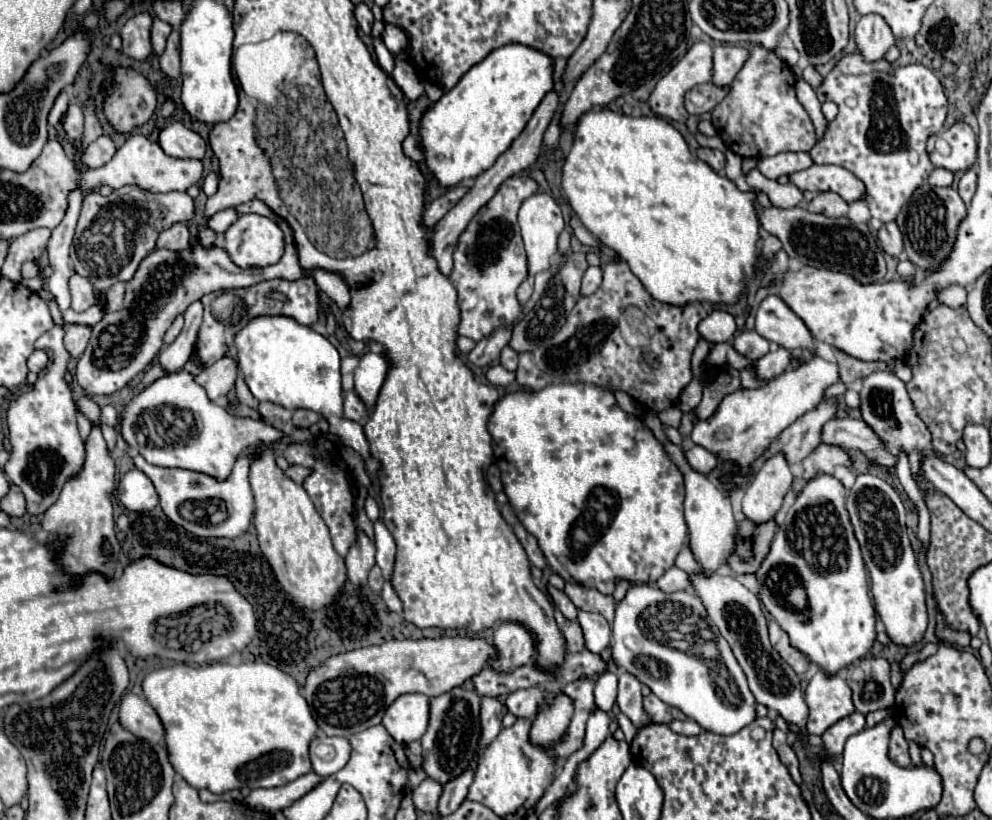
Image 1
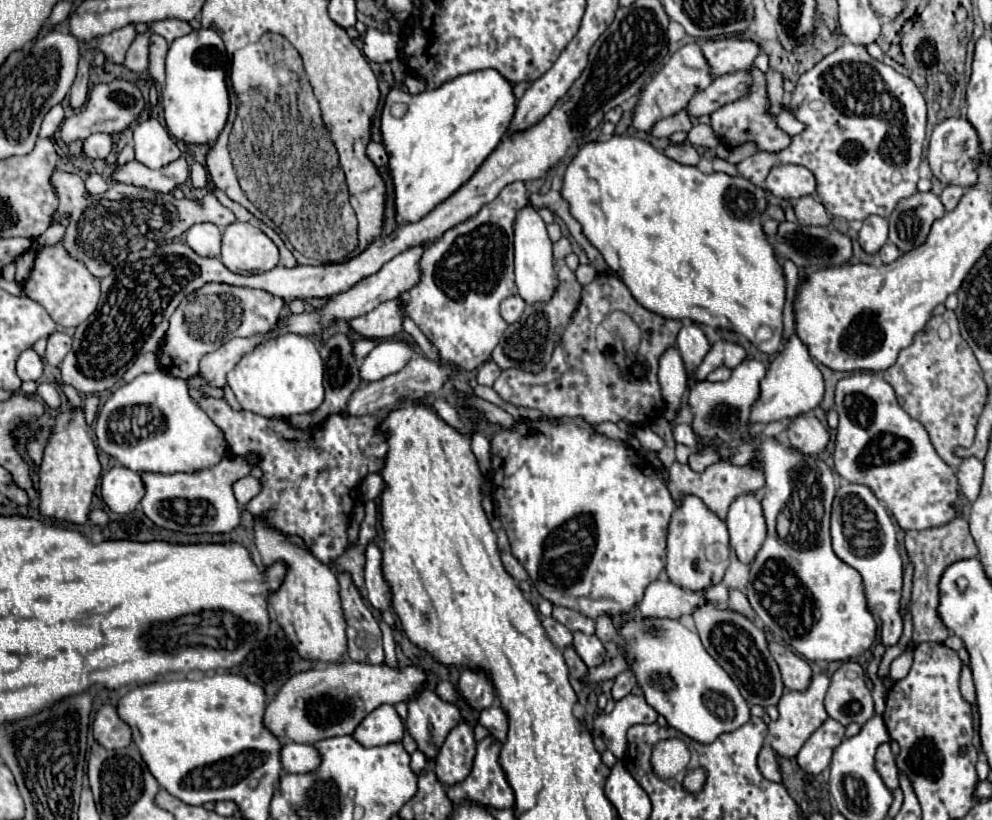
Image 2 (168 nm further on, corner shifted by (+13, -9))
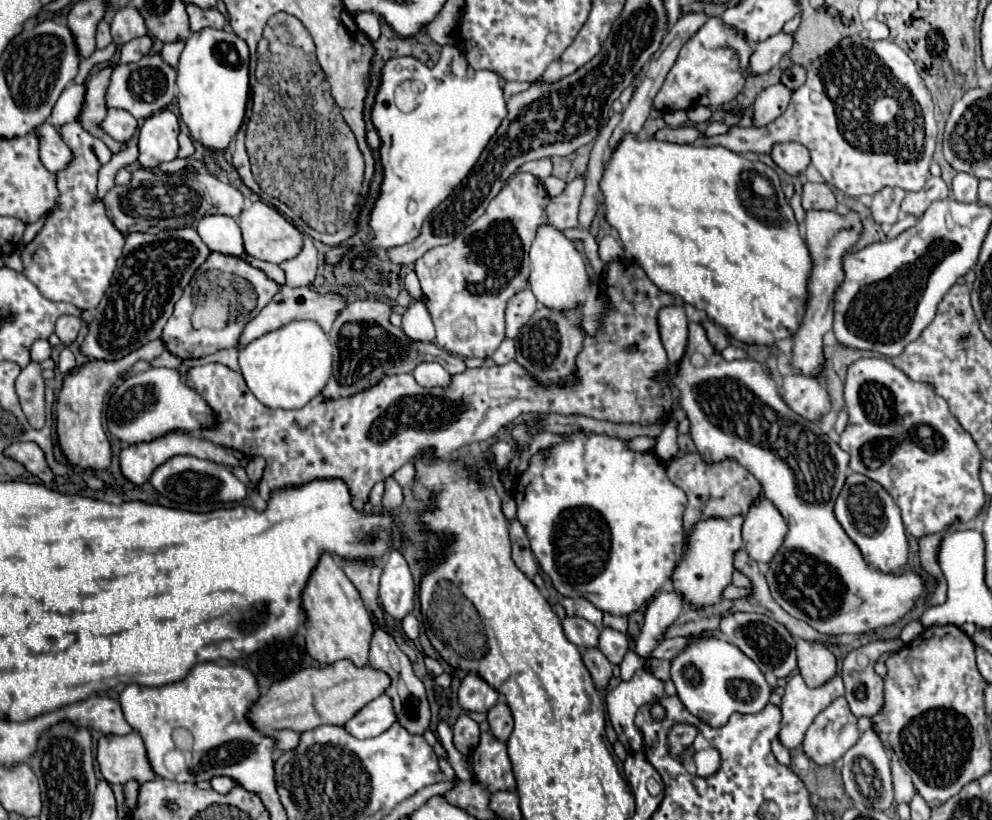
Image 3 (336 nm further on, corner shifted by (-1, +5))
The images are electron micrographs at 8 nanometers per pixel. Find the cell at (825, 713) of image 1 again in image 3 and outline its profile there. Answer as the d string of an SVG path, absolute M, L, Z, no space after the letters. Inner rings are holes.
M802 675L788 677L786 693L782 697L782 729L780 729L780 735L778 735L778 739L782 741L782 745L786 749L796 749L804 741L804 735L806 735L808 727L812 725L812 721L816 719L816 715L822 713L842 693L844 693L844 683L842 683L842 677L840 675L834 675L830 681L826 681L820 687L808 687L804 683Z

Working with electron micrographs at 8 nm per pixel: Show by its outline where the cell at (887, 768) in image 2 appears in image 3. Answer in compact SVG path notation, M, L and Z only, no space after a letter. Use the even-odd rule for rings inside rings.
M892 753L890 755L892 757L892 781L894 781L894 799L896 799L896 803L902 803L902 801L906 801L906 803L910 803L910 799L912 799L912 795L914 795L914 785L912 785L912 779L908 777L908 773L902 769L902 765L900 765L900 761L898 761L898 757Z

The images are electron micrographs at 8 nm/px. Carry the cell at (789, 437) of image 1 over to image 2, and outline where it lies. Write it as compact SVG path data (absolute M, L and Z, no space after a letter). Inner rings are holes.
M720 461L720 463L714 463L710 465L704 473L696 473L692 471L688 465L680 465L680 463L674 463L670 469L668 469L668 483L666 483L676 507L680 507L682 499L686 495L696 495L698 499L702 499L702 503L714 513L718 515L720 519L726 519L726 513L728 513L728 507L730 503L742 495L742 493L756 493L762 491L764 487L764 475L752 467L736 467L728 461Z

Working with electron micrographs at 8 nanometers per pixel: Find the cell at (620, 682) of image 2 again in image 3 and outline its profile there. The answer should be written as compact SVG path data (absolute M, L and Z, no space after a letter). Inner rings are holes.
M676 637L676 639L666 639L666 641L662 641L652 653L650 653L650 657L654 657L654 659L672 659L672 657L676 657L676 653L680 653L680 649L684 649L684 645L686 645L686 637Z

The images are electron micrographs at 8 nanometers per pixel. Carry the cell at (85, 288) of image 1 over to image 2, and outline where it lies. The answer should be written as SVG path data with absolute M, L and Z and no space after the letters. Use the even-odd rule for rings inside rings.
M62 241L50 247L42 247L36 253L34 267L22 289L26 297L40 303L48 311L48 315L62 327L78 327L96 311L100 299L100 279L90 275L86 265L80 259L74 259L62 247Z

